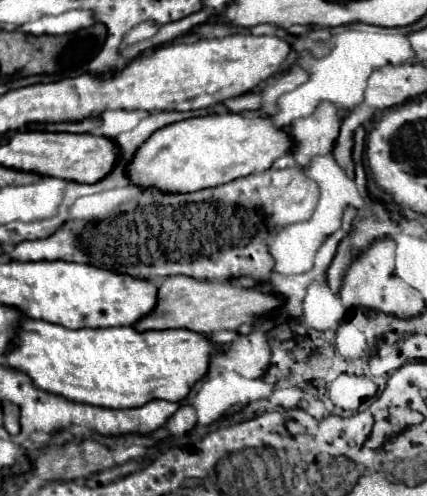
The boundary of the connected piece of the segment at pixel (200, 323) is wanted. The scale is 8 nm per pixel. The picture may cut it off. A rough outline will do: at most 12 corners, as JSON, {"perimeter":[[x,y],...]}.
{"perimeter":[[166,277],[136,331],[236,331],[282,299]]}

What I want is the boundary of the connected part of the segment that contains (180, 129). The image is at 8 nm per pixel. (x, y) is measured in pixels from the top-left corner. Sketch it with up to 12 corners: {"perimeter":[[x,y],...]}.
{"perimeter":[[268,117],[178,121],[124,173],[194,193],[266,171],[292,139]]}

